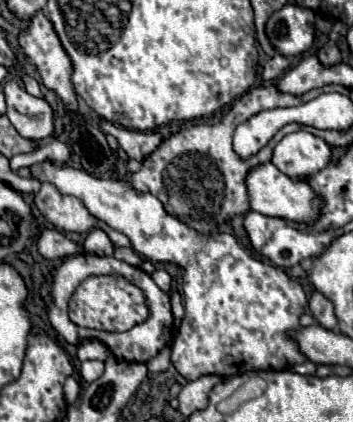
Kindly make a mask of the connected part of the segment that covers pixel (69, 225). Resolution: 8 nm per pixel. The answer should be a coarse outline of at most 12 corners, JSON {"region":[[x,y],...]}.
{"region":[[42,184],[34,206],[60,232],[90,232],[100,226],[114,246],[130,240],[94,220],[74,196]]}

